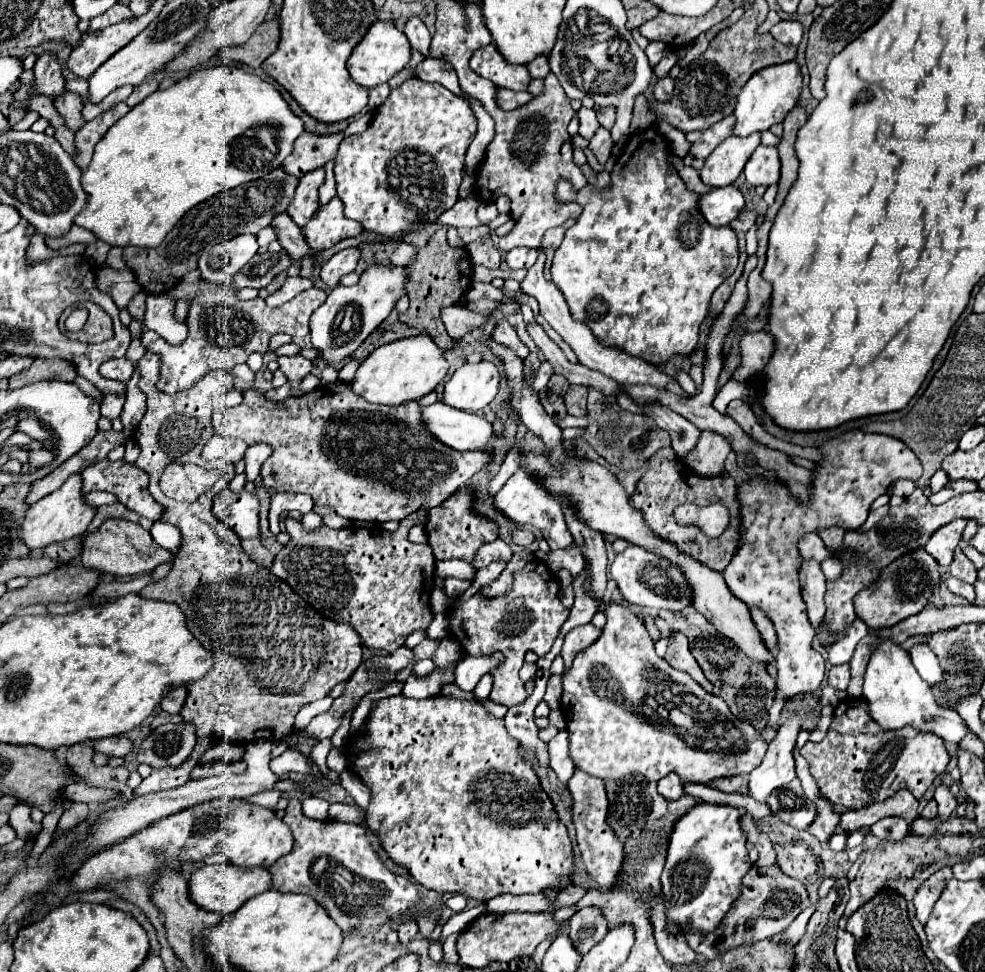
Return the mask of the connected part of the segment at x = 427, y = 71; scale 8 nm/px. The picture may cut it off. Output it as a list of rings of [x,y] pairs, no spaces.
[[[427,58],[417,66],[415,76],[419,80],[425,80],[425,82],[437,82],[437,84],[445,86],[447,90],[451,90],[453,94],[461,94],[461,88],[459,88],[457,78],[455,78],[455,70],[451,70],[449,62]]]

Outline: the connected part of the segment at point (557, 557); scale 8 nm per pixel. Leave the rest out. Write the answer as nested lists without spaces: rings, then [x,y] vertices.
[[[573,546],[571,550],[553,550],[549,554],[549,560],[547,560],[547,566],[551,570],[559,570],[559,568],[567,568],[573,576],[573,580],[581,574],[581,570],[585,568],[585,562],[581,558],[581,552],[577,546]]]

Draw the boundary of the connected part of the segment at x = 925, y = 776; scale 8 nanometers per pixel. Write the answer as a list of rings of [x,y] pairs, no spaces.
[[[851,696],[835,708],[827,736],[819,744],[807,742],[799,752],[807,760],[809,772],[825,798],[847,810],[859,810],[873,802],[883,802],[901,788],[907,788],[917,800],[921,800],[933,780],[949,764],[945,744],[935,738],[935,734],[915,734],[911,726],[899,732],[879,730],[867,714],[867,702]]]

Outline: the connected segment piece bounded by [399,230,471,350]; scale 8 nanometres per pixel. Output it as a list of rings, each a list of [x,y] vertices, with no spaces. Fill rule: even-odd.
[[[439,230],[433,234],[429,244],[425,248],[419,248],[415,254],[415,260],[407,264],[407,276],[409,282],[405,284],[405,292],[409,296],[409,310],[399,314],[399,320],[407,326],[419,328],[429,332],[439,348],[451,348],[453,342],[439,318],[439,310],[445,306],[453,306],[459,302],[459,298],[467,292],[471,284],[471,262],[467,258],[465,248],[451,248],[447,244],[447,232]]]

